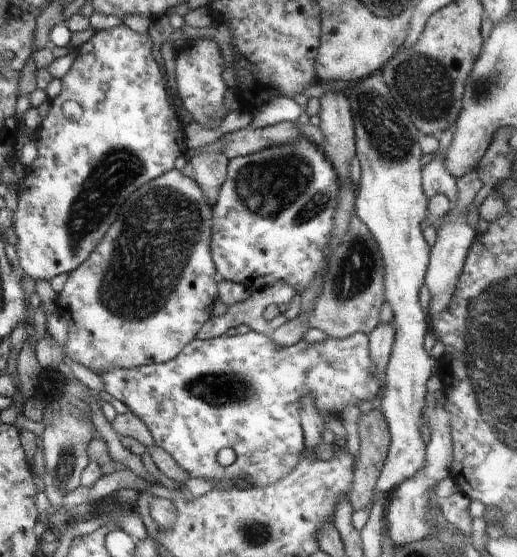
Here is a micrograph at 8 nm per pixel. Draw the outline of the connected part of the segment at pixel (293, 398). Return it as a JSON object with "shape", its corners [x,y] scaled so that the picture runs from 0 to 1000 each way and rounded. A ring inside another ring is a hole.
{"shape":[[[447,594],[435,601],[427,601],[406,609],[373,609],[335,646],[321,652],[290,654],[271,657],[265,661],[232,661],[219,662],[211,668],[191,673],[203,686],[205,704],[234,718],[238,725],[246,727],[246,732],[269,749],[269,754],[277,756],[277,761],[288,770],[298,790],[300,799],[308,804],[315,804],[319,811],[327,811],[335,820],[335,826],[350,838],[368,858],[393,858],[393,862],[412,862],[414,876],[424,882],[441,882],[451,876],[464,878],[460,874],[462,862],[478,858],[480,865],[489,874],[515,874],[516,871],[542,865],[547,862],[586,822],[588,804],[588,776],[580,763],[580,740],[584,738],[584,716],[598,711],[605,716],[607,731],[617,738],[617,743],[627,750],[636,747],[654,750],[654,741],[662,732],[667,732],[671,725],[689,729],[692,722],[718,720],[725,713],[733,713],[741,700],[741,677],[729,677],[727,657],[720,648],[716,637],[716,607],[712,600],[700,594],[683,598],[669,607],[642,609],[632,607],[621,616],[596,616],[590,609],[582,609],[578,614],[559,621],[542,619],[532,609],[513,601],[509,598],[497,598],[495,594],[480,594],[474,600],[464,600],[455,594]],[[427,804],[447,804],[456,815],[456,826],[443,837],[429,837],[420,828],[420,811]]]}

